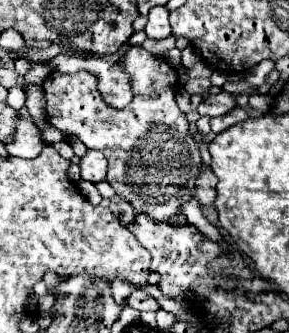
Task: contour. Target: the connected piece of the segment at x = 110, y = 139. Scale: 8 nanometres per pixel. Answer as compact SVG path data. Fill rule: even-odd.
M131 47L123 61L133 81L133 101L125 109L113 109L101 99L97 79L91 73L65 75L51 71L45 79L47 121L65 135L81 139L89 149L105 153L109 161L107 181L117 195L127 199L139 213L169 221L195 195L195 179L201 171L197 143L189 137L189 121L175 103L177 71L143 47Z

